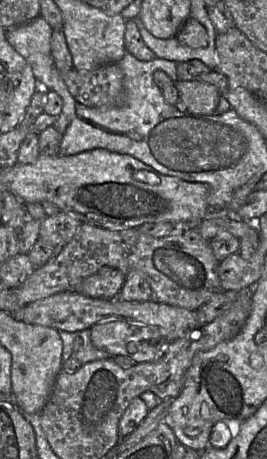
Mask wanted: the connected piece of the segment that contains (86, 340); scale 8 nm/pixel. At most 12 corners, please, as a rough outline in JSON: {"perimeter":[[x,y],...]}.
{"perimeter":[[90,329],[59,330],[63,363],[74,358],[82,365],[111,358],[96,348]]}

